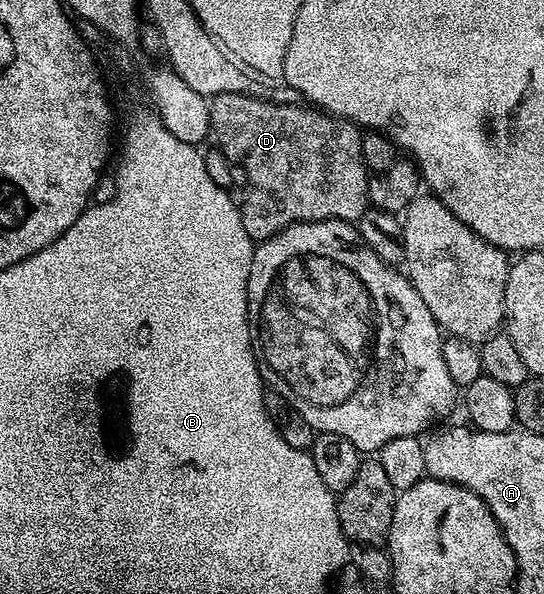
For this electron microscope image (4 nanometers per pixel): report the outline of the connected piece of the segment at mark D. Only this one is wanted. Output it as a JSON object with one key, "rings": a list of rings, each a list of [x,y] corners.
{"rings":[[[240,92],[238,94],[216,94],[214,98],[210,99],[209,102],[211,108],[211,128],[212,131],[217,132],[219,130],[219,142],[217,142],[218,149],[222,150],[223,155],[226,158],[231,159],[232,163],[238,164],[239,162],[243,165],[243,170],[247,173],[247,182],[251,187],[247,190],[247,199],[241,202],[241,213],[243,215],[243,223],[245,224],[245,232],[251,239],[256,243],[265,241],[267,238],[271,238],[274,234],[279,234],[285,227],[292,226],[294,222],[320,222],[321,220],[329,220],[330,218],[340,218],[342,222],[349,222],[352,224],[358,223],[359,219],[363,216],[363,211],[368,209],[369,199],[367,197],[367,188],[369,185],[369,171],[367,166],[363,163],[363,153],[361,152],[361,144],[363,143],[363,134],[361,133],[360,127],[356,126],[354,122],[347,121],[346,118],[336,118],[333,114],[328,114],[311,104],[303,104],[307,106],[286,106],[283,102],[266,102],[263,98],[254,98],[251,94],[246,92]]]}

